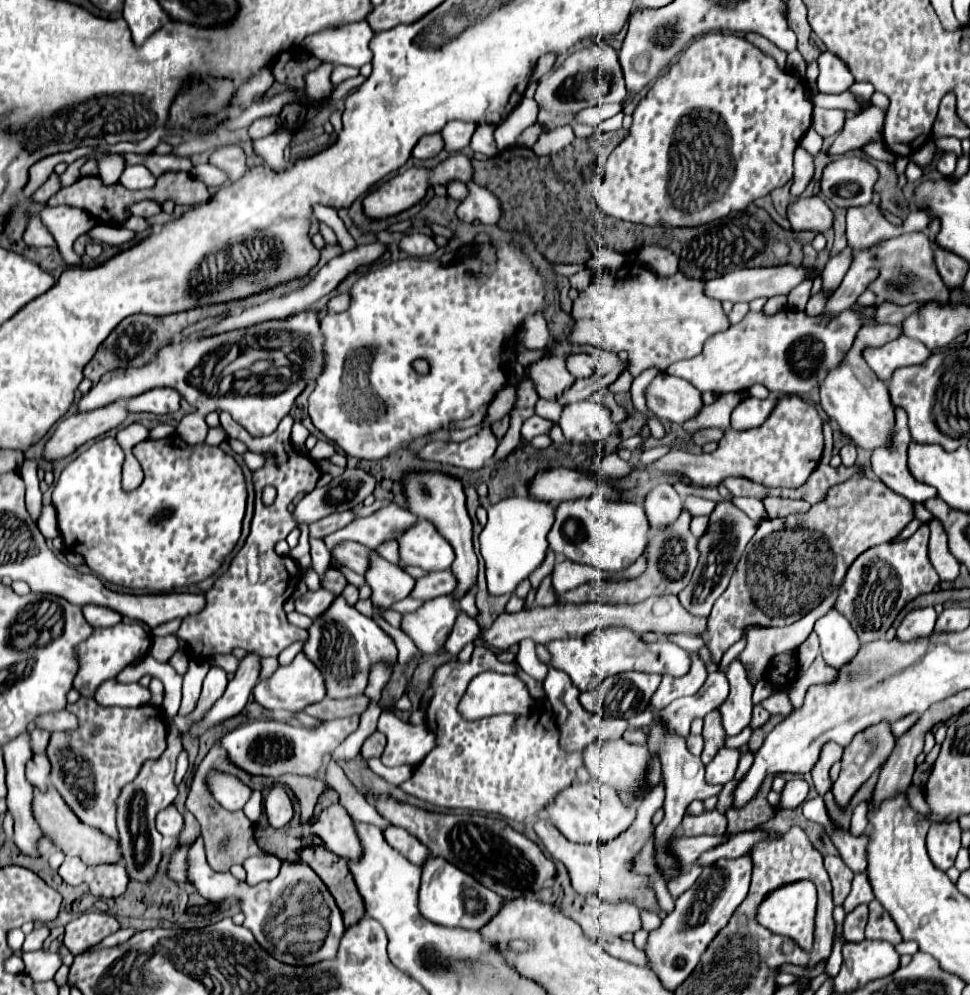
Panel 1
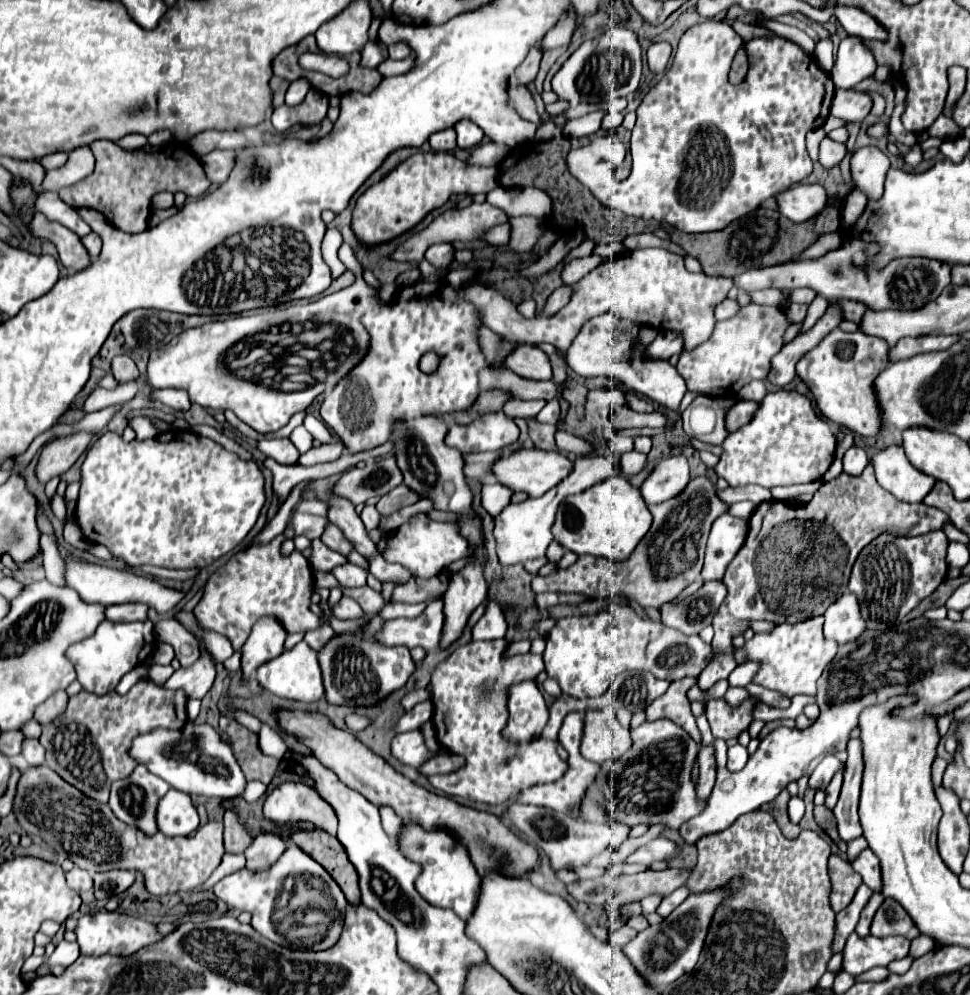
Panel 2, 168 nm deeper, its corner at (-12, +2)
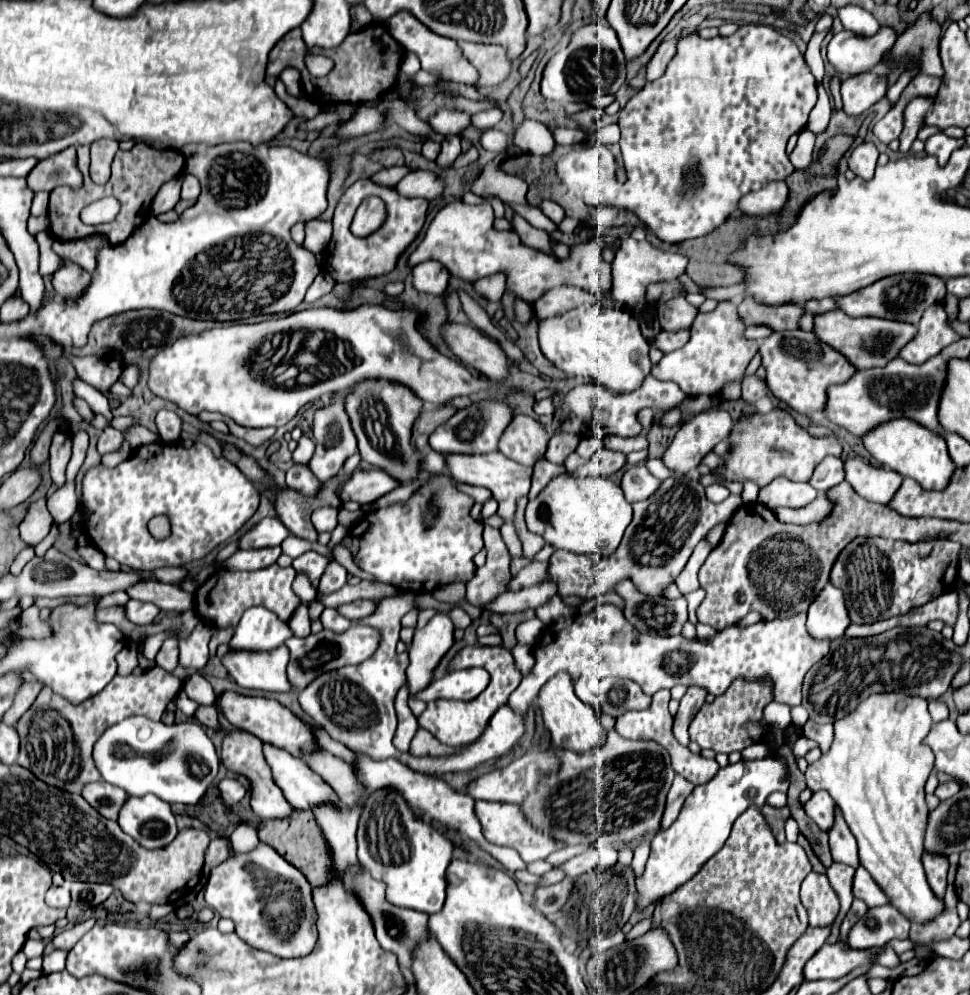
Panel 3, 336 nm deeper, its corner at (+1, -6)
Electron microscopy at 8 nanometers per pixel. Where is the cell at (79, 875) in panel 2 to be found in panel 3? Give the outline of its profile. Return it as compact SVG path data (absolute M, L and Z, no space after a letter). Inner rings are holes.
M51 886L46 892L46 903L52 907L68 907L70 905L70 890L64 886Z

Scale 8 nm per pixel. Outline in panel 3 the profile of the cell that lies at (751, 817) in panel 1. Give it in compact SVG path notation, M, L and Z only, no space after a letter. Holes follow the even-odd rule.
M764 805L760 809L764 813L764 819L768 821L768 827L772 829L774 837L778 843L784 843L786 837L784 837L784 821L790 817L790 809L788 807L770 807L770 805Z

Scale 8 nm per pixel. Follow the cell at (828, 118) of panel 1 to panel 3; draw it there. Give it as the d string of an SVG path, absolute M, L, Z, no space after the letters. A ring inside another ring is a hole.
M860 73L856 77L850 77L842 83L842 103L846 115L862 115L868 111L874 103L878 103L886 95L886 83L884 79L872 75L872 73Z

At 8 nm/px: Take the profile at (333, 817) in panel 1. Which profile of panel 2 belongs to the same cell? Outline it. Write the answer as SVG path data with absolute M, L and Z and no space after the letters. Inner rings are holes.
M281 783L263 803L263 815L275 823L307 821L327 833L337 833L337 817L329 803L305 783Z

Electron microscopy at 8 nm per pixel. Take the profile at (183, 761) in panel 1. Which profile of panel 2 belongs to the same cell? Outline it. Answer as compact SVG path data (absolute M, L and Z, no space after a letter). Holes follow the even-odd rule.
M169 789L157 807L157 829L163 835L191 835L199 827L197 809L191 803L190 795L177 789Z

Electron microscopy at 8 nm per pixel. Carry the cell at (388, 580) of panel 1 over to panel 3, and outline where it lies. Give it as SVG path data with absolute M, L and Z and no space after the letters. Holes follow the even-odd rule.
M296 465L286 473L286 487L304 497L314 497L320 491L322 483L316 479L316 475L308 467Z

